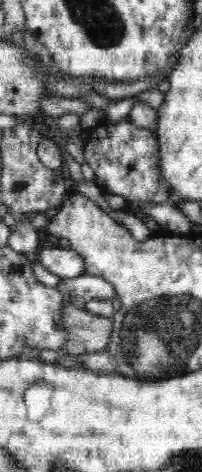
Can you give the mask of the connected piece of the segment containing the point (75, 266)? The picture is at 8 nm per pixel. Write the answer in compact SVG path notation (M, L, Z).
M46 247L39 253L36 262L42 263L44 268L58 275L61 279L76 278L86 273L84 259L69 247Z

